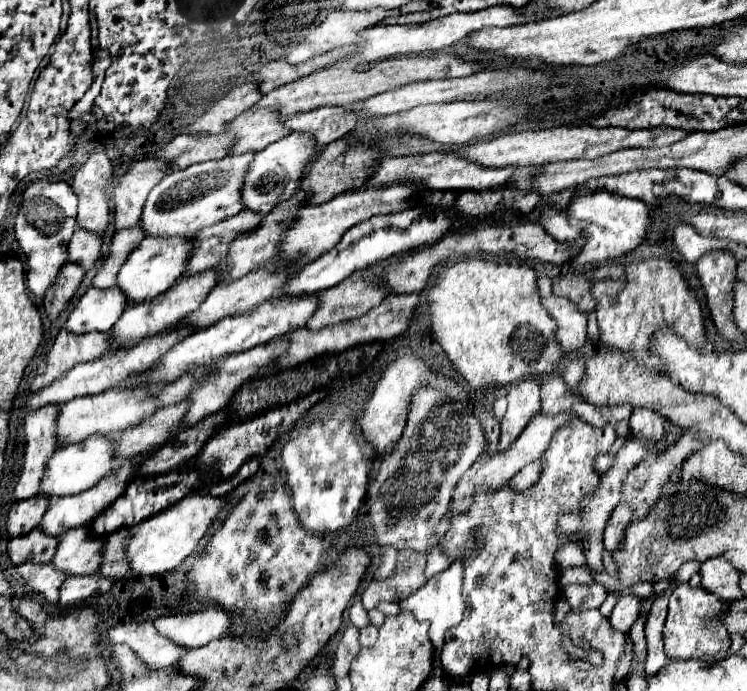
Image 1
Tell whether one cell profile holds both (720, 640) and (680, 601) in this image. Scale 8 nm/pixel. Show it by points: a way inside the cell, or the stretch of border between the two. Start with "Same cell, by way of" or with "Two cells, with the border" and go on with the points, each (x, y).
Same cell, by way of (692, 630)

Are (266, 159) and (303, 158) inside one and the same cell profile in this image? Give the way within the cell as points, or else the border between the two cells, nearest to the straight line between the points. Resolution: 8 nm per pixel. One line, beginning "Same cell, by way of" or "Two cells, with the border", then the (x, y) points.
Same cell, by way of (302, 157)

